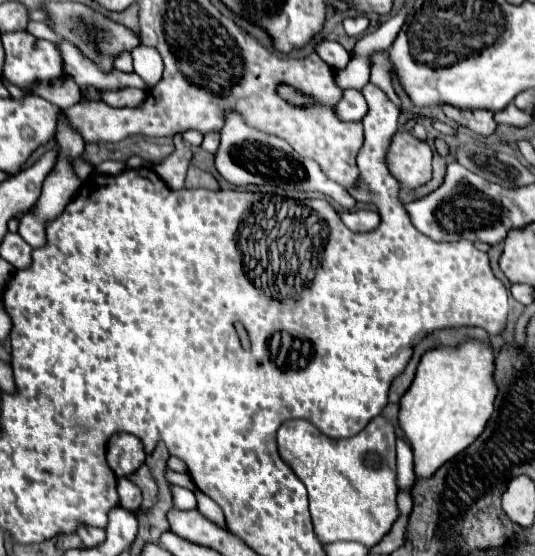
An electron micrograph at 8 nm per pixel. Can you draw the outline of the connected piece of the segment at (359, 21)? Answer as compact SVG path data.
M354 16L354 18L346 18L344 20L344 30L348 36L358 36L362 32L366 32L368 28L368 18L366 16Z

